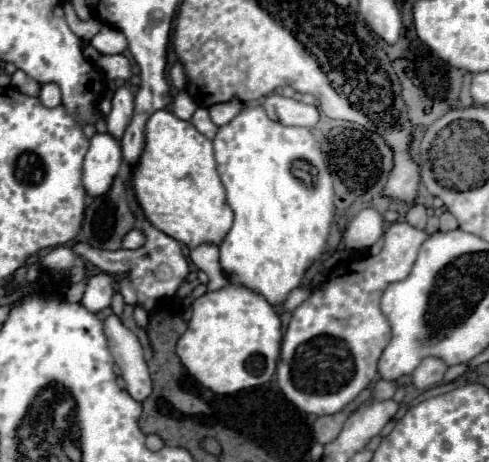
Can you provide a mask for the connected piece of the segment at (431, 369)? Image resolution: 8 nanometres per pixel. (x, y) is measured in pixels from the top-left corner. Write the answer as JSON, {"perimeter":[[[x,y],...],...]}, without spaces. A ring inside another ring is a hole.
{"perimeter":[[[426,356],[420,366],[412,372],[412,382],[416,388],[430,388],[434,384],[440,384],[448,366],[442,358],[436,356]]]}

